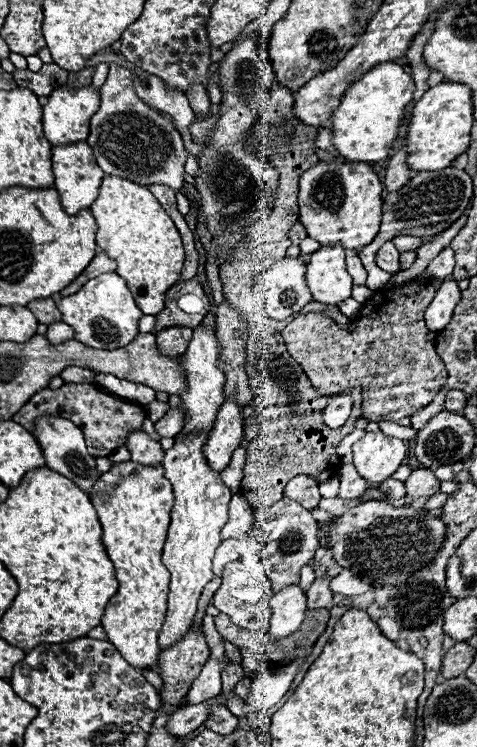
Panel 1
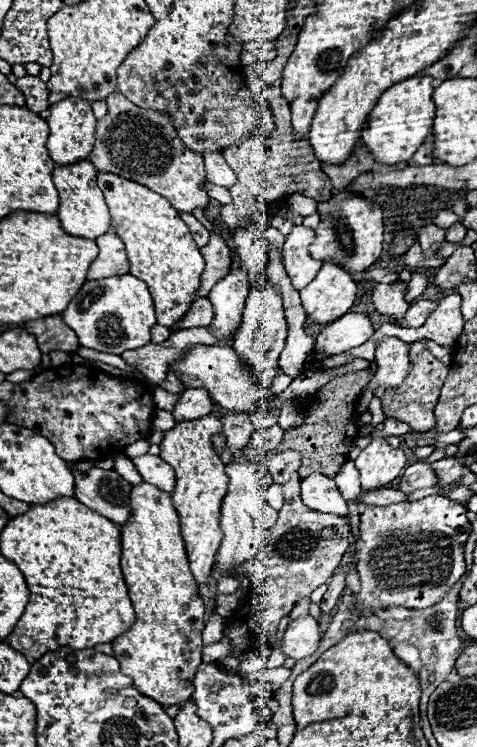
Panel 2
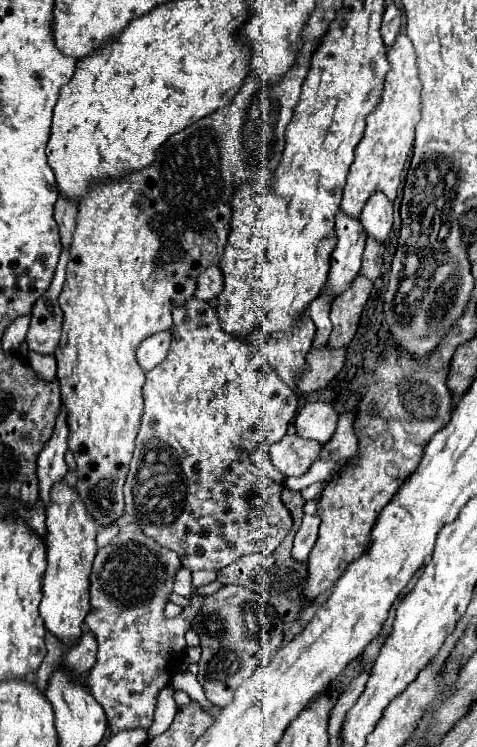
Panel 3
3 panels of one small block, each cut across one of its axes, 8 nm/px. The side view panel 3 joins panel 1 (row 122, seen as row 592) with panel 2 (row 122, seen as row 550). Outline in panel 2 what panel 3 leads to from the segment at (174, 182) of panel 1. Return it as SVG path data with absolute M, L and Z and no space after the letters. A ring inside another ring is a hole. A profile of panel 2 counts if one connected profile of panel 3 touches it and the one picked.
M120 92L106 98L108 114L96 124L96 144L88 160L98 172L114 172L116 176L134 180L150 190L166 196L178 212L192 212L194 208L208 206L208 194L202 186L206 176L204 158L186 148L178 140L170 116L154 110L144 110L126 100Z

